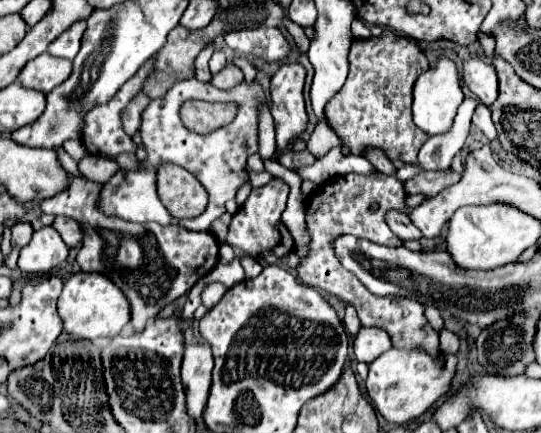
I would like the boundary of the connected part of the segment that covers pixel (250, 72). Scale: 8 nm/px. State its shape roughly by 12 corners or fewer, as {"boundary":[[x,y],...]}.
{"boundary":[[236,55],[233,63],[242,70],[246,82],[257,72],[247,57]]}

